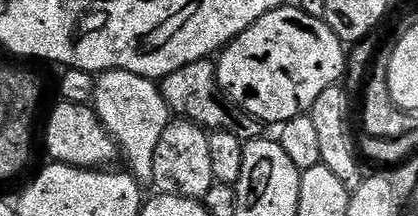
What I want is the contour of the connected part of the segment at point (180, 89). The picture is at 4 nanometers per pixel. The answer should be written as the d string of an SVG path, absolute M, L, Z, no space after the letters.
M212 59L191 62L183 66L183 70L175 70L175 74L167 74L159 81L160 90L166 104L174 117L190 120L200 124L209 132L226 132L235 134L235 138L243 141L260 140L266 135L266 125L259 118L247 114L234 104L233 99L219 86L217 81L217 65Z

